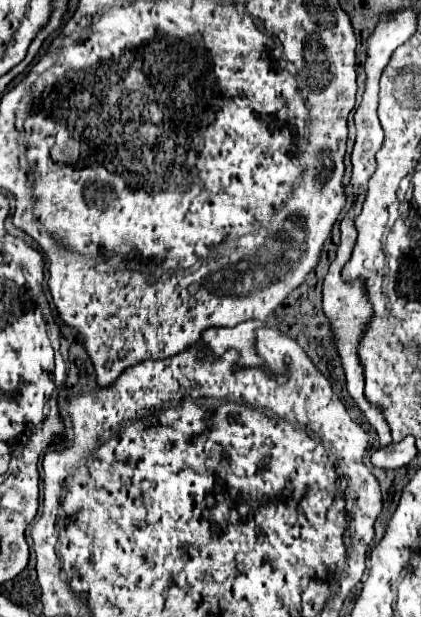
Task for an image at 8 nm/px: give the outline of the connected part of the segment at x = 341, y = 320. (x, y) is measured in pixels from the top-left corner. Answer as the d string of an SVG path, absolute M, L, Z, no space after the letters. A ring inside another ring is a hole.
M345 217L341 221L341 245L337 249L337 257L331 263L329 273L327 273L327 277L323 281L323 313L329 319L333 345L337 347L337 353L339 353L341 363L343 363L343 369L345 369L347 391L353 397L353 401L357 403L357 407L363 411L363 415L367 417L367 421L375 427L375 431L379 435L379 443L381 445L389 445L391 443L391 433L389 433L387 421L383 419L383 415L381 415L381 411L377 407L373 407L371 403L367 403L367 399L363 395L363 367L359 365L359 357L357 357L357 343L359 343L361 331L365 329L365 325L367 325L373 309L371 309L371 305L367 301L367 295L365 295L365 289L361 285L357 285L357 283L355 285L347 285L347 283L341 281L341 269L351 259L351 251L355 247L355 239L357 239L357 231L353 227L353 219L351 217Z

